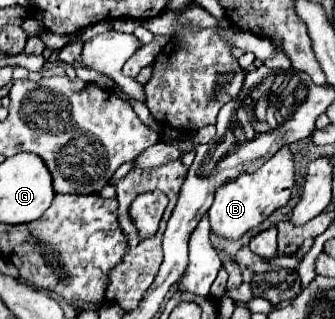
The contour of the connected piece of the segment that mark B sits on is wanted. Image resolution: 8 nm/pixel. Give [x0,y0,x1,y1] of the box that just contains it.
[210,146,294,238]

